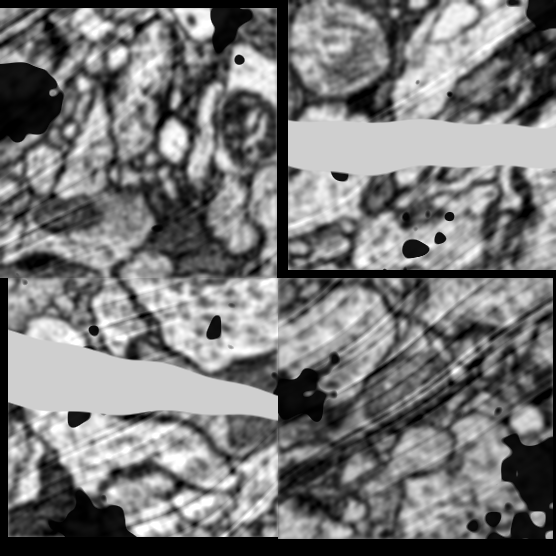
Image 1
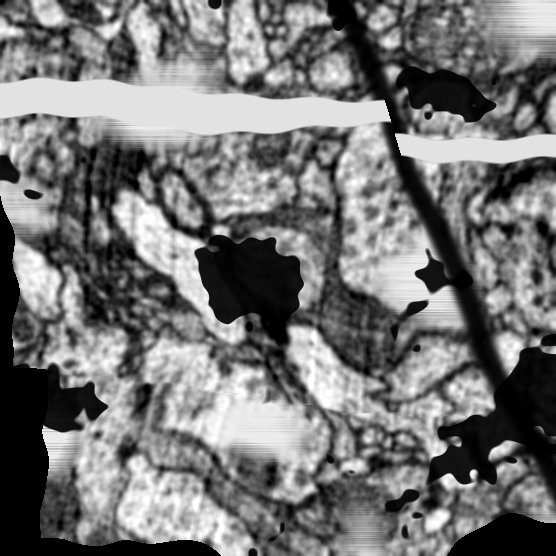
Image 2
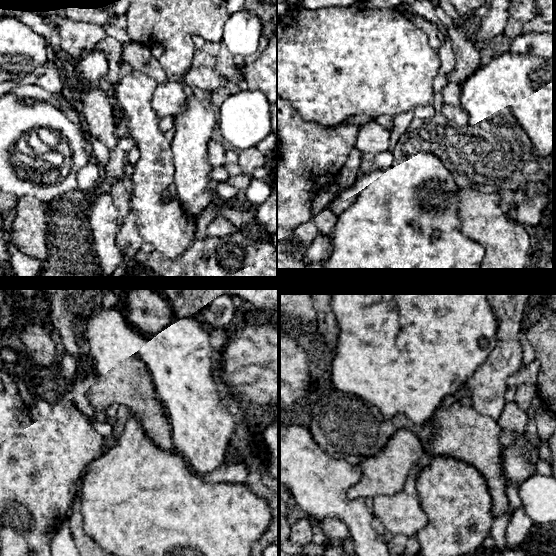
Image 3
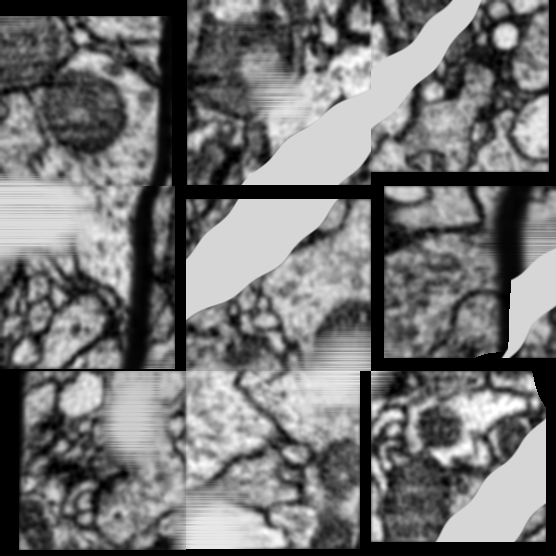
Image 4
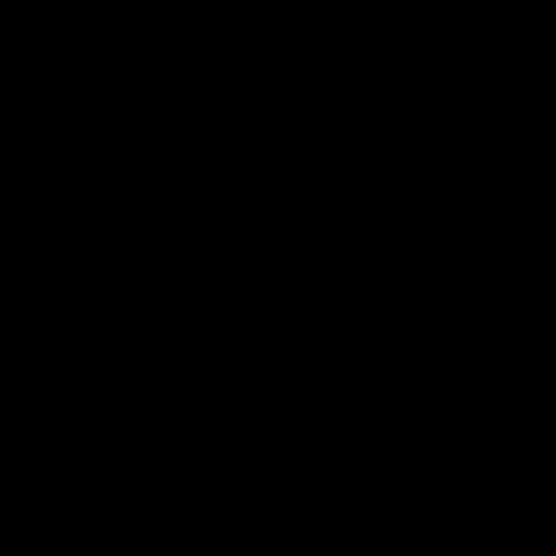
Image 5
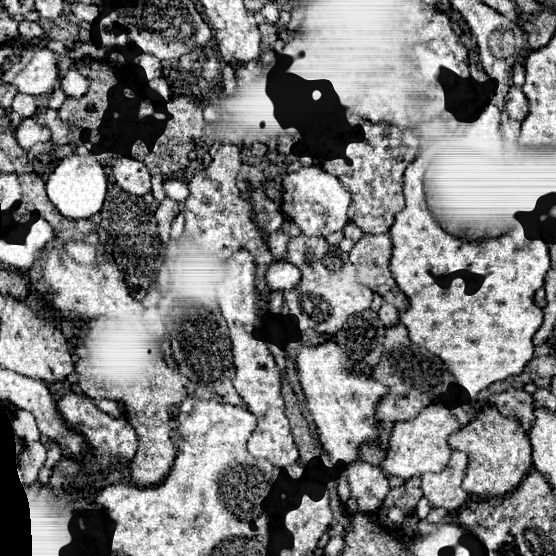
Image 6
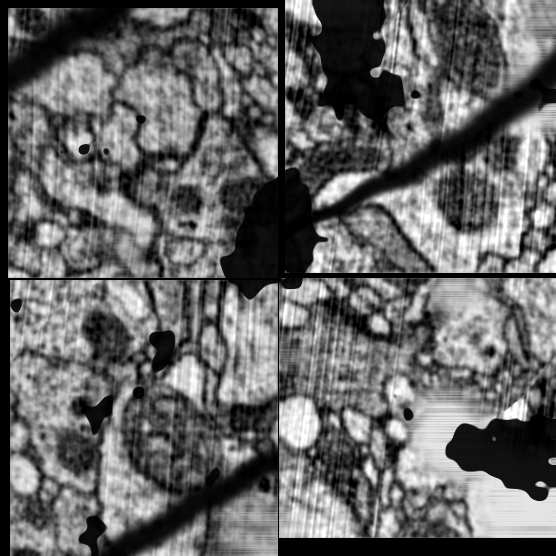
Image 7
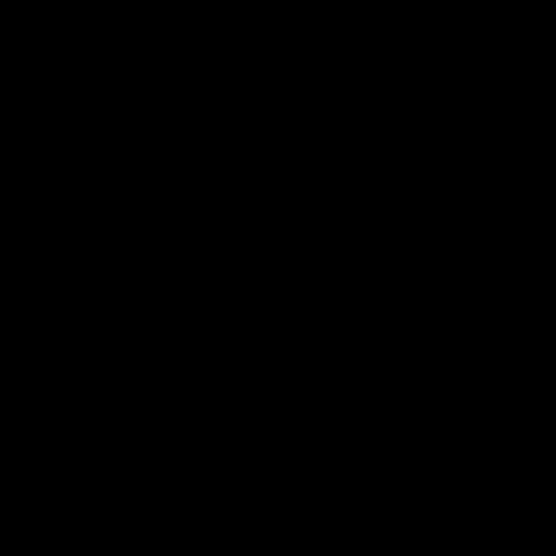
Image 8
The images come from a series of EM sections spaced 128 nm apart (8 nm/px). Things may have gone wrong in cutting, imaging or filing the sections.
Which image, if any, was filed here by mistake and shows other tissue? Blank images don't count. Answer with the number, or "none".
none

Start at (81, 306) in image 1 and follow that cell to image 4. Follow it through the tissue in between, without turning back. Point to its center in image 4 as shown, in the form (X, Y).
(38, 318)

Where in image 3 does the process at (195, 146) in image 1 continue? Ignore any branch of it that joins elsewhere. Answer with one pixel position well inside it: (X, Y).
(104, 218)

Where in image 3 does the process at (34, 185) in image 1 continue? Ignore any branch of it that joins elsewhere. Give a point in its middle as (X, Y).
(220, 227)

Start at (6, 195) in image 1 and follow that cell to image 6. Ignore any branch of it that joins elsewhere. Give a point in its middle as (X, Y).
(369, 159)

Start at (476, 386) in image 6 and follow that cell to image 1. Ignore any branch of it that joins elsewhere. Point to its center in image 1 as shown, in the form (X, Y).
(204, 278)

